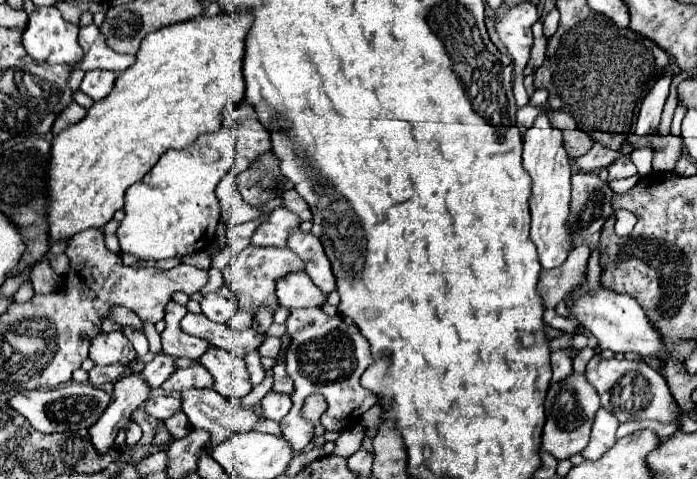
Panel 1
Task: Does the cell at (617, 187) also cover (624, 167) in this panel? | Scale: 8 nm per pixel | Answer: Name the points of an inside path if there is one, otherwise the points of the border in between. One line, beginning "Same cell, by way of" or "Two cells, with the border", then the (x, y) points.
Two cells, with the border (608, 183), (617, 179), (626, 179), (632, 177), (634, 175), (637, 175), (637, 173)

